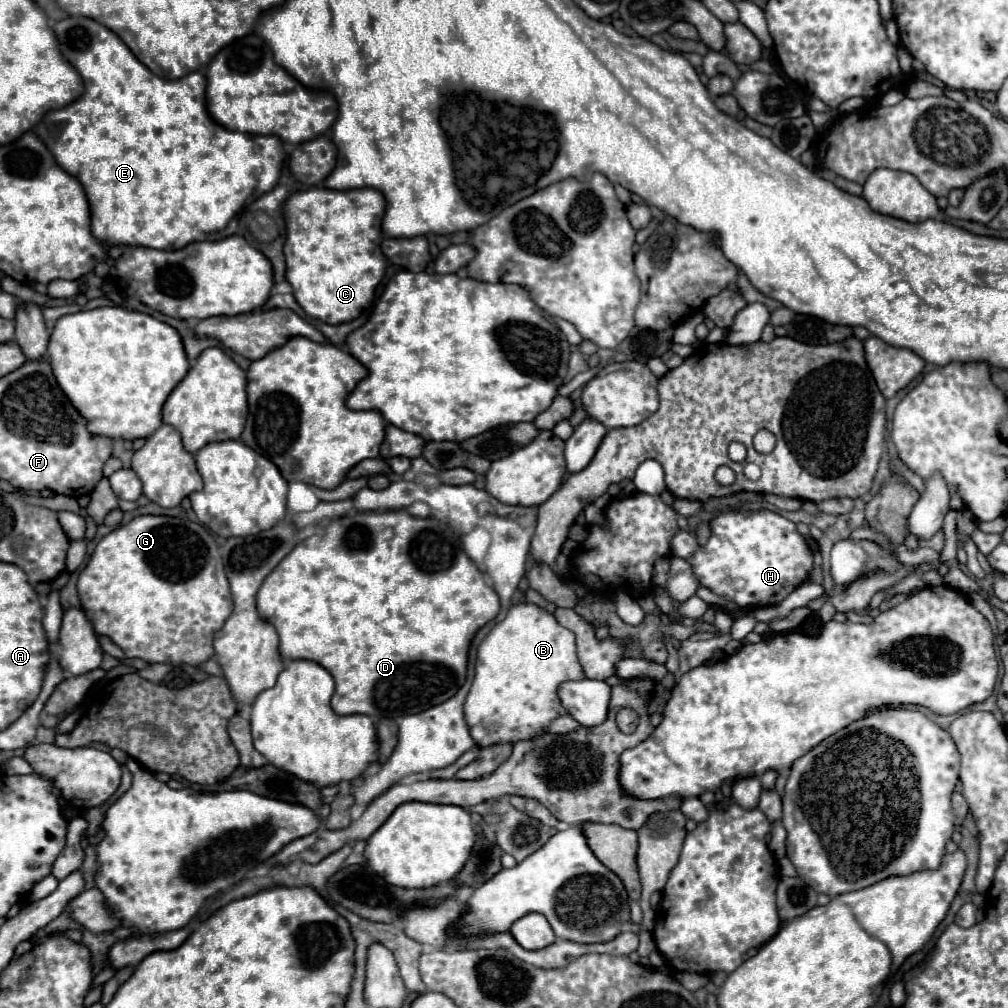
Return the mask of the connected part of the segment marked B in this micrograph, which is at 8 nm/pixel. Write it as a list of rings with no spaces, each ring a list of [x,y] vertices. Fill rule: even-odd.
[[[512,605],[506,619],[478,647],[476,677],[464,705],[466,723],[474,741],[486,747],[492,743],[516,743],[544,733],[554,717],[566,713],[556,695],[558,685],[582,677],[574,633],[560,627],[538,605]]]

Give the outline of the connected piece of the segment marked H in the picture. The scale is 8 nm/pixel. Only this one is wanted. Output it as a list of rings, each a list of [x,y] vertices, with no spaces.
[[[756,511],[756,513],[724,513],[718,515],[712,523],[712,537],[706,547],[698,547],[698,551],[688,559],[700,585],[708,587],[712,593],[722,595],[740,607],[770,607],[778,605],[786,599],[798,585],[802,585],[812,569],[812,553],[804,541],[804,537],[796,531],[796,525],[772,511]]]

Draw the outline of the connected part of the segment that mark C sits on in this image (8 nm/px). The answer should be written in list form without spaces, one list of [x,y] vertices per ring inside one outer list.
[[[308,189],[296,191],[284,205],[286,217],[286,279],[292,283],[298,305],[324,323],[338,325],[356,319],[374,301],[376,287],[386,273],[386,257],[380,249],[382,243],[382,213],[386,211],[386,199],[376,189]]]

